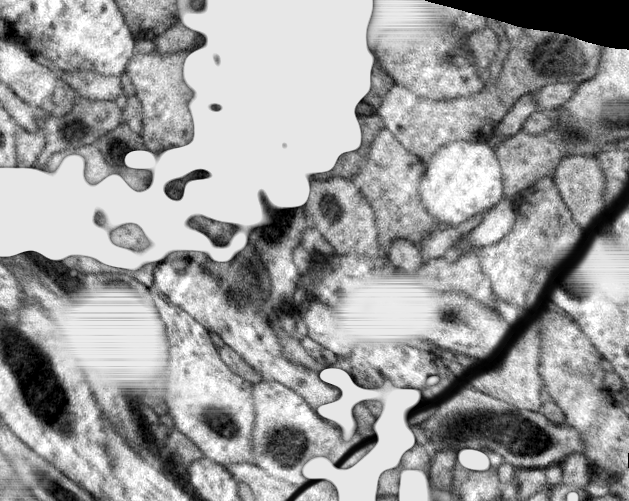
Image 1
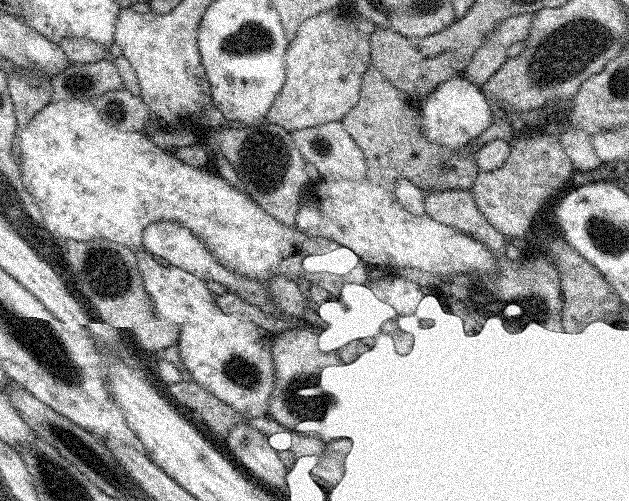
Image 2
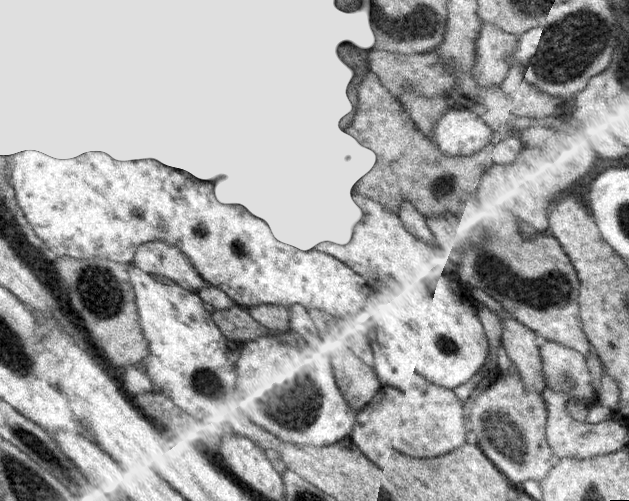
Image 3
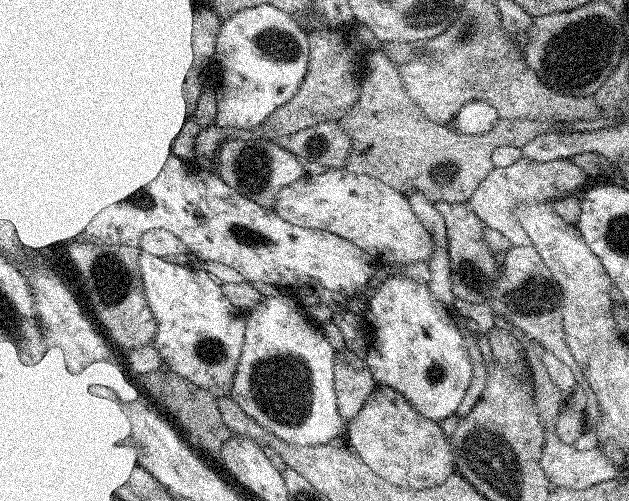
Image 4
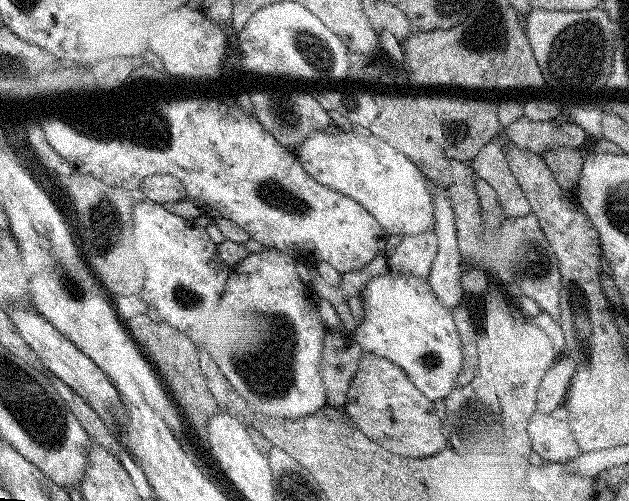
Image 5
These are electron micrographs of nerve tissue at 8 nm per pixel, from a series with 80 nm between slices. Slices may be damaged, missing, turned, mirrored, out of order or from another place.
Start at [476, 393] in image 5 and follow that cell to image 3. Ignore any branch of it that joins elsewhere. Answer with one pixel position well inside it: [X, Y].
[510, 423]

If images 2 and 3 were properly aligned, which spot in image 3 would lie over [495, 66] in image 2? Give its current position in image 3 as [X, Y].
[496, 83]

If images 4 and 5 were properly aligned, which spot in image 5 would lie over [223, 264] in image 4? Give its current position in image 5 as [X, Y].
[233, 222]

